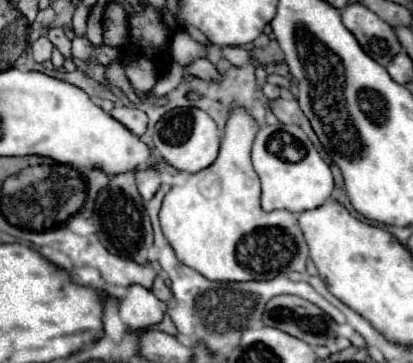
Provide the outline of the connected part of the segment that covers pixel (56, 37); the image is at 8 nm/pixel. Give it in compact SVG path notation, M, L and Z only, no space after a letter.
M48 28L48 40L62 52L62 56L64 56L64 70L68 70L68 72L72 72L76 66L74 66L74 62L72 62L72 52L70 52L70 48L72 48L72 42L66 38L66 34L64 34L64 30L62 28Z

